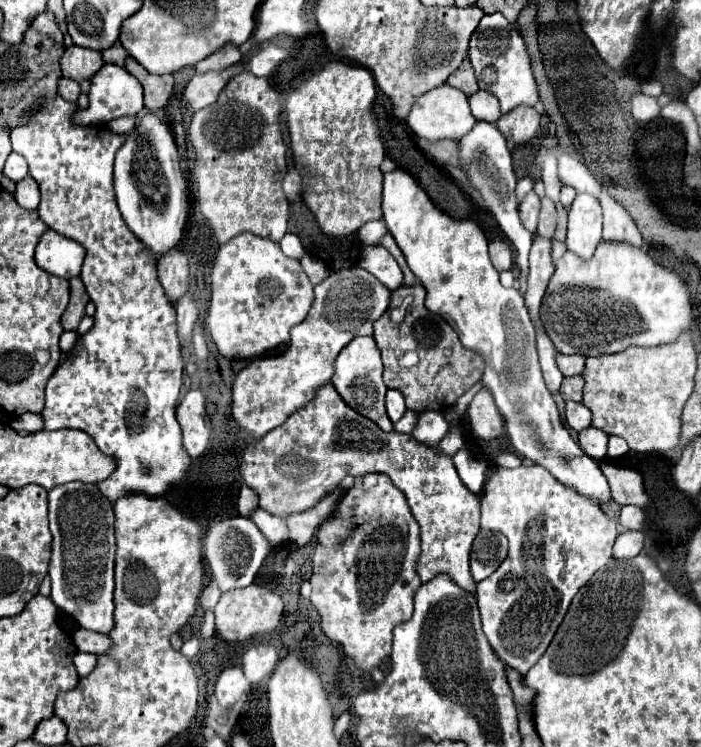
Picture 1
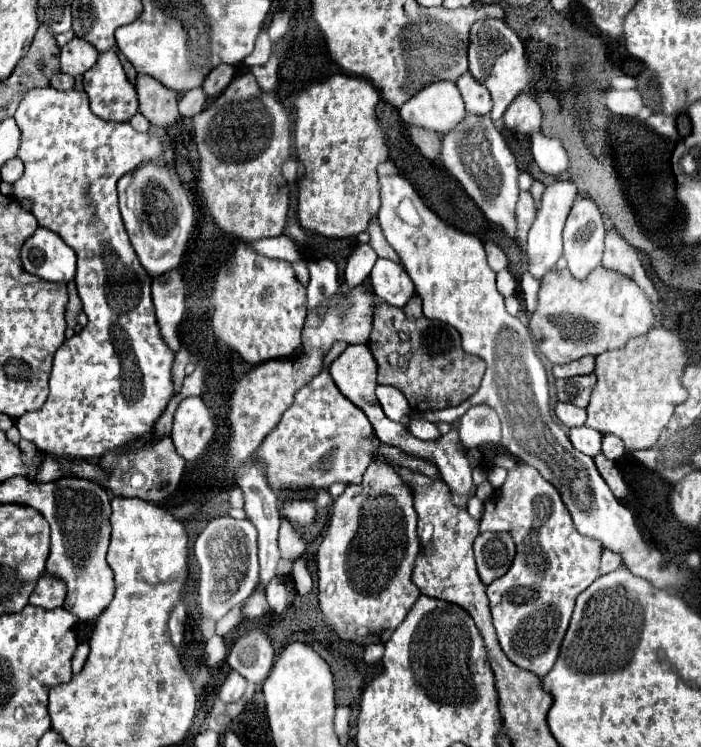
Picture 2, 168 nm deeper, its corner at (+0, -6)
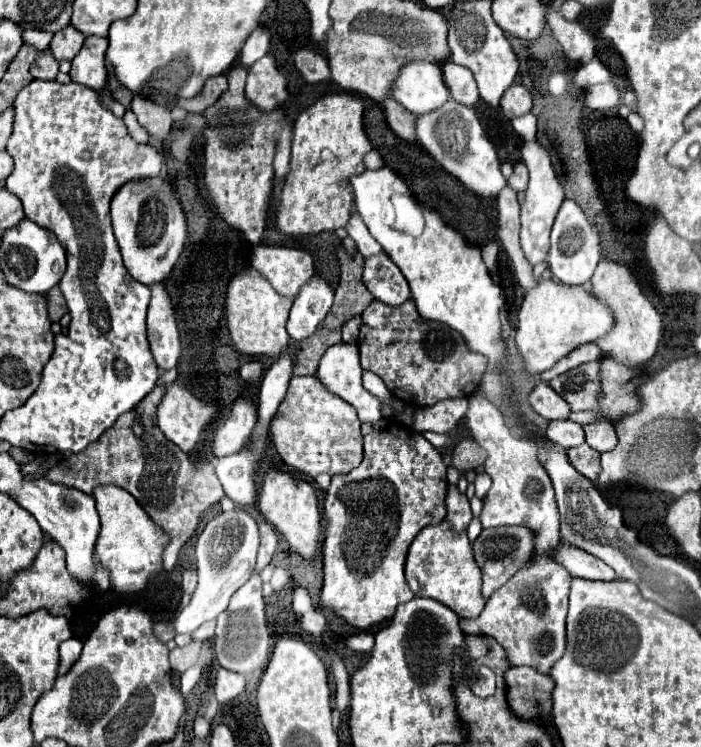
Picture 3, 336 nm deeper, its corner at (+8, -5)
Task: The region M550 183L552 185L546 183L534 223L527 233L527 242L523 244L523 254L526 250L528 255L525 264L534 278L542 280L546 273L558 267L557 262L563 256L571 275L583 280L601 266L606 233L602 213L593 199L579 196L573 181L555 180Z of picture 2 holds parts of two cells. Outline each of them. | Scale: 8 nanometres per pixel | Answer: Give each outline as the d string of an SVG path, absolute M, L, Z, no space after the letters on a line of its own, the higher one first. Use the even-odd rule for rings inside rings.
M555 180L550 183L552 185L546 183L534 223L527 233L527 242L523 244L523 254L526 250L528 255L528 262L525 261L528 272L538 280L542 280L546 273L558 267L557 262L563 256L563 227L572 210L572 204L579 198L577 185L573 181Z
M586 196L576 198L563 227L563 257L567 261L566 268L578 280L588 277L594 269L601 266L606 233L602 222L602 213L593 199Z

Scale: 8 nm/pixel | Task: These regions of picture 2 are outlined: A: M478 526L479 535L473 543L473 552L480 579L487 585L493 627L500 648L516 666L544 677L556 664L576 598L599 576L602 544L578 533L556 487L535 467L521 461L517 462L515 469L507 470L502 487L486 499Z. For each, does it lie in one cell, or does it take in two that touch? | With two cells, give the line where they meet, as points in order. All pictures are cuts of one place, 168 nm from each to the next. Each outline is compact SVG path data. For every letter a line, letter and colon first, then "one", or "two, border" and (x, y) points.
A: two, border (479, 533), (507, 531), (515, 545), (514, 558), (508, 570), (487, 586)

